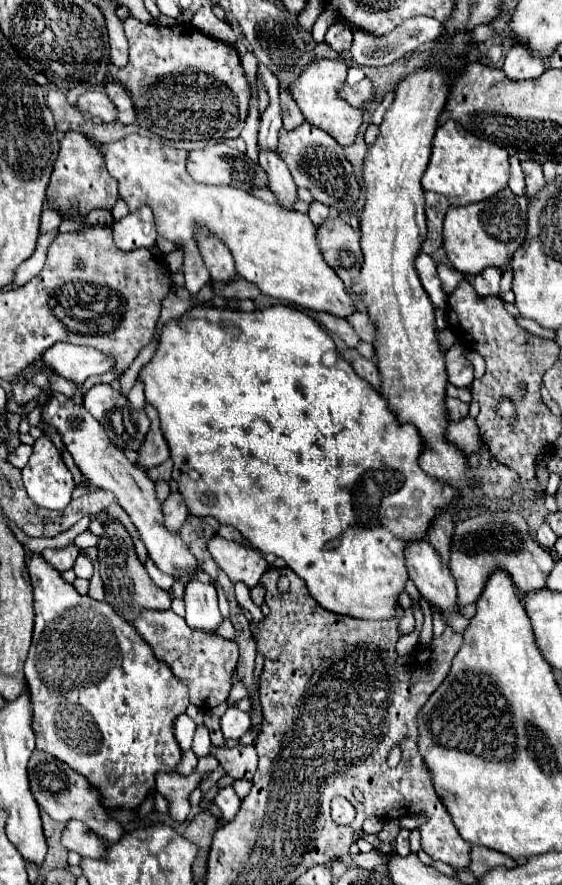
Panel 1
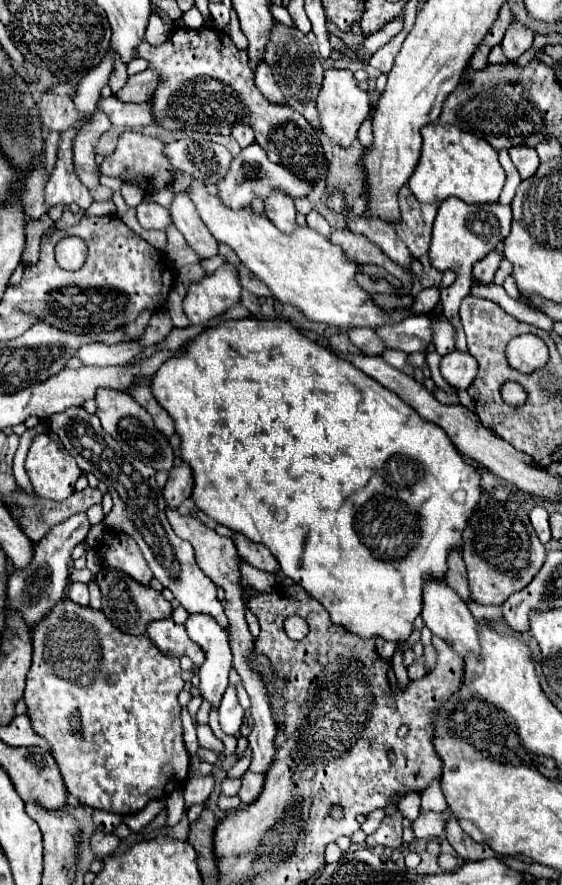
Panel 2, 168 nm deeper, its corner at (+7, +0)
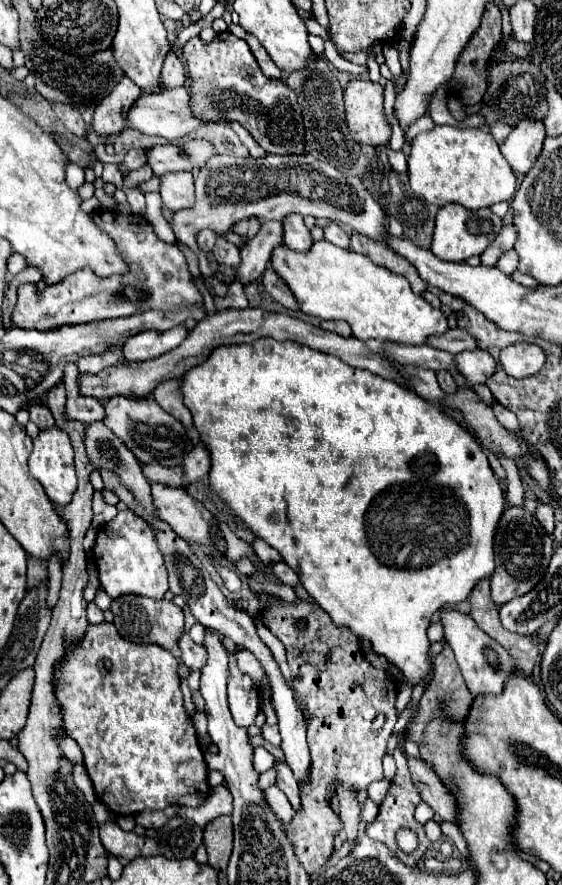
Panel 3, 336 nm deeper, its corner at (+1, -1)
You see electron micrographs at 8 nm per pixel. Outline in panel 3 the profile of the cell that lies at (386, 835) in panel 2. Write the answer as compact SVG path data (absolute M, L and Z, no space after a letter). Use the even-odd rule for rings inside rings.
M394 750L394 760L396 760L396 766L398 766L396 776L394 776L394 780L392 780L392 786L390 786L390 790L388 790L388 794L386 794L382 806L380 806L380 812L378 812L376 820L366 828L366 834L368 834L372 840L380 840L380 842L388 844L388 848L390 848L392 852L396 852L396 856L398 856L404 864L416 866L418 860L422 858L426 846L430 844L428 838L426 838L426 834L424 834L424 828L414 820L414 810L416 810L416 806L420 804L420 792L416 792L416 786L412 784L412 778L410 778L410 772L408 772L408 764L406 764L404 752ZM400 830L412 830L412 832L418 836L418 848L416 848L414 852L406 854L404 850L398 848L398 844L396 844L396 834L398 834Z

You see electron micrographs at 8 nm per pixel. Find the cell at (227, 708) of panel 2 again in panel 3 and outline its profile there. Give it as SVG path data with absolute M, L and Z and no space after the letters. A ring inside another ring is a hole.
M230 656L230 678L228 678L228 702L230 702L232 718L238 726L248 728L254 724L254 718L260 712L258 690L254 688L250 676L242 674L236 668L232 656Z

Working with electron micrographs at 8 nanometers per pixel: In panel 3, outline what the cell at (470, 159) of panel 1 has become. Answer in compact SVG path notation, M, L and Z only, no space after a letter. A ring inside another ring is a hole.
M434 126L432 130L418 134L412 140L412 150L408 156L408 176L410 176L410 188L414 190L414 194L420 196L424 202L436 204L436 206L446 206L448 202L456 202L468 210L478 210L502 200L512 200L516 192L516 176L510 164L504 160L492 134L482 128Z

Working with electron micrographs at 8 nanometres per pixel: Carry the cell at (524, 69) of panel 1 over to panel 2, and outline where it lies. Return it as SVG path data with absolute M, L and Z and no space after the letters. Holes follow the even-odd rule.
M514 19L508 29L506 29L506 35L504 35L504 41L502 41L502 49L504 49L504 55L510 59L510 63L516 63L516 59L532 47L532 41L534 41L534 31L530 27L524 27L518 19Z

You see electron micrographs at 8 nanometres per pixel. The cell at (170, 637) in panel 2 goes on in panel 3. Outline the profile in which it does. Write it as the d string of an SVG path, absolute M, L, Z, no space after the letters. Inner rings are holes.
M188 632L182 634L180 638L180 652L182 652L182 662L190 668L190 670L202 670L204 664L206 664L206 648L204 646L198 646L190 636Z

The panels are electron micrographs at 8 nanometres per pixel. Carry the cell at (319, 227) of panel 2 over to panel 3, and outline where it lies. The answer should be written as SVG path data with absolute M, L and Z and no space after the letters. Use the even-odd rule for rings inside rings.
M330 222L328 226L324 226L324 238L328 242L340 246L340 248L348 248L348 240L350 240L350 236L338 224L334 224L334 222Z

